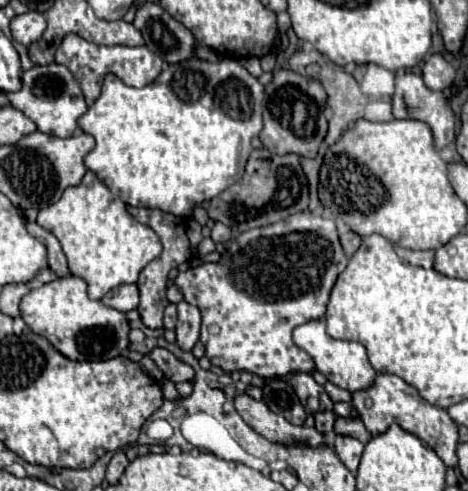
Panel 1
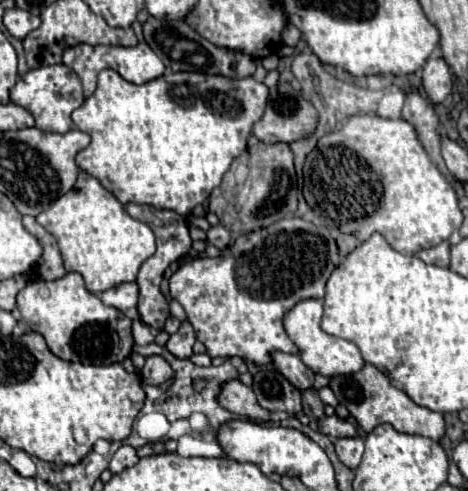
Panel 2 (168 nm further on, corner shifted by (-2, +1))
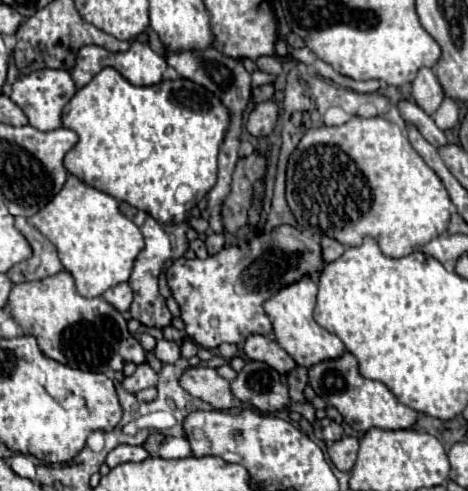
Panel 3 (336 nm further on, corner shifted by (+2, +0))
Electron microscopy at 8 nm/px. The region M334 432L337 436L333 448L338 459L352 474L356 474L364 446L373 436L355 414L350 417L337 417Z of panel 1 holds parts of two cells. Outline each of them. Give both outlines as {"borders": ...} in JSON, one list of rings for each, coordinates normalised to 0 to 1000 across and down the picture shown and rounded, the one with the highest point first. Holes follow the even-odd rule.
{"borders":[[[[759,843],[748,849],[720,849],[714,862],[714,880],[720,886],[739,886],[746,890],[756,890],[771,902],[786,902],[797,890],[780,874],[778,862]]],[[[720,886],[712,912],[722,935],[735,943],[752,965],[761,965],[769,933],[774,933],[774,923],[778,921],[778,908],[778,902],[771,902],[756,890]]]]}

